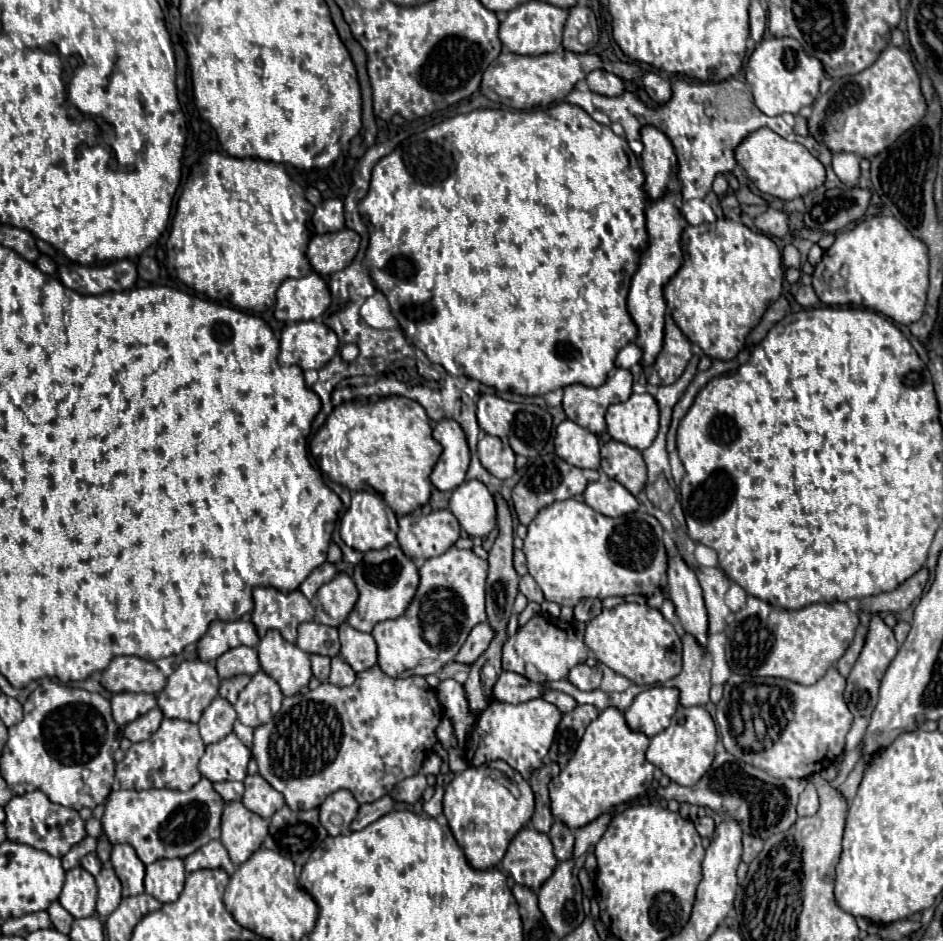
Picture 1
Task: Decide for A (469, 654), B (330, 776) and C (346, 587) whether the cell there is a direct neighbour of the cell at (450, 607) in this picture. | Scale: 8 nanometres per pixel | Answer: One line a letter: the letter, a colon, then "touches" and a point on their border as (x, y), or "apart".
A: touches (467, 637)
B: touches (397, 677)
C: apart

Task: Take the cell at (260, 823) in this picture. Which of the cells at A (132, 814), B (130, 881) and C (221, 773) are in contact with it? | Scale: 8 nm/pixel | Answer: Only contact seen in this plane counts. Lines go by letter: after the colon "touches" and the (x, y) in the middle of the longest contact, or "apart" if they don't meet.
A: touches (220, 820)
B: apart
C: apart

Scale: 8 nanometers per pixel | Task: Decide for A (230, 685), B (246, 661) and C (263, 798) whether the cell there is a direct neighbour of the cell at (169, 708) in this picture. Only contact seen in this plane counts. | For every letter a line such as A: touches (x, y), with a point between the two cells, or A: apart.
A: touches (218, 688)
B: touches (216, 671)
C: apart

